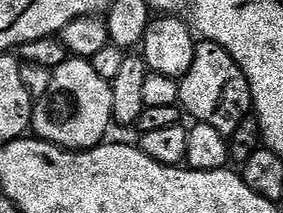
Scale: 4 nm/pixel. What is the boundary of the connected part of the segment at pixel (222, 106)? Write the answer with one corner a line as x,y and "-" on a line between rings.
201,40
197,44
194,63
190,63
190,71
186,71
179,82
179,108
187,116
189,113
193,122
214,127
219,133
231,135
253,112
250,83
242,67
238,67
232,56
213,41

